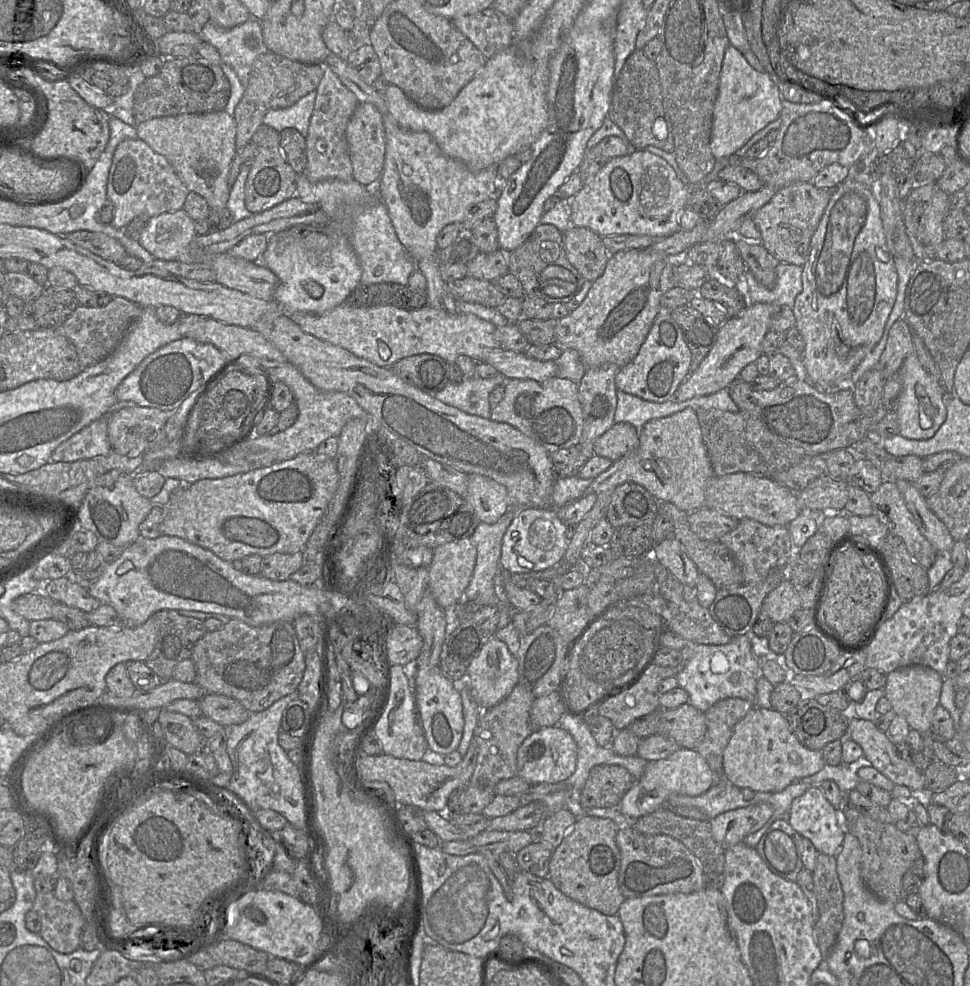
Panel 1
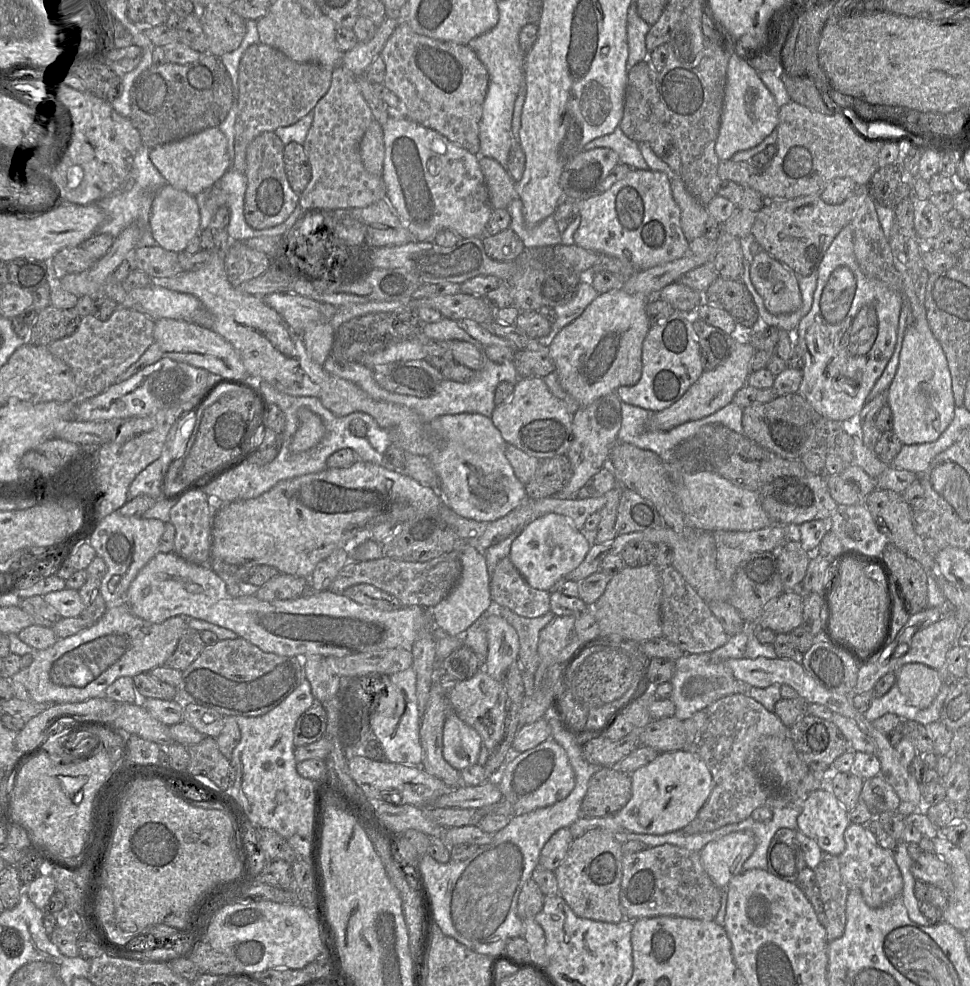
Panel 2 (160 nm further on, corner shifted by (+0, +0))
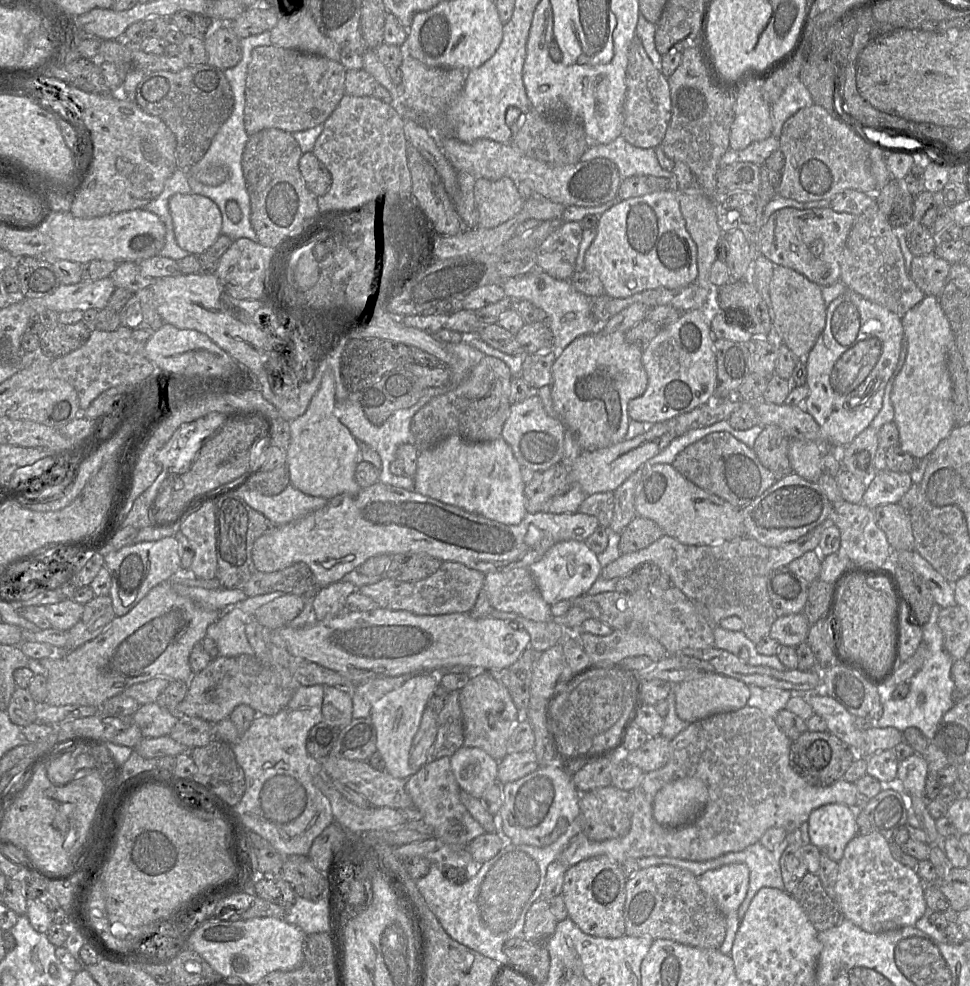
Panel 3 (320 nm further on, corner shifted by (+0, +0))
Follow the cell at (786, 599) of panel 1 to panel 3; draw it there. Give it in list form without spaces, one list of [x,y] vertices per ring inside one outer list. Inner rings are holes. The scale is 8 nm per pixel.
[[[804,613],[779,616],[770,630],[770,637],[780,645],[796,648],[807,641],[809,624]]]

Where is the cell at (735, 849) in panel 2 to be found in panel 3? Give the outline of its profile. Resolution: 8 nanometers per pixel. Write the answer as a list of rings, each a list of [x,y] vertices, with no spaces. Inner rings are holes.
[[[736,863],[708,870],[697,877],[701,890],[726,916],[737,911],[747,896],[750,872],[746,864]]]

